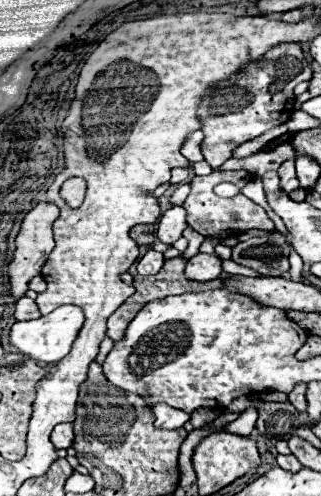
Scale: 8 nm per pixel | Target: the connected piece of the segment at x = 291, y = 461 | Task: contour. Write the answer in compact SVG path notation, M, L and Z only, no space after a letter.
M289 453L289 455L279 455L279 457L277 457L277 465L279 465L279 467L285 467L285 469L289 469L289 471L297 471L297 469L303 467L301 461L299 461L293 453Z

